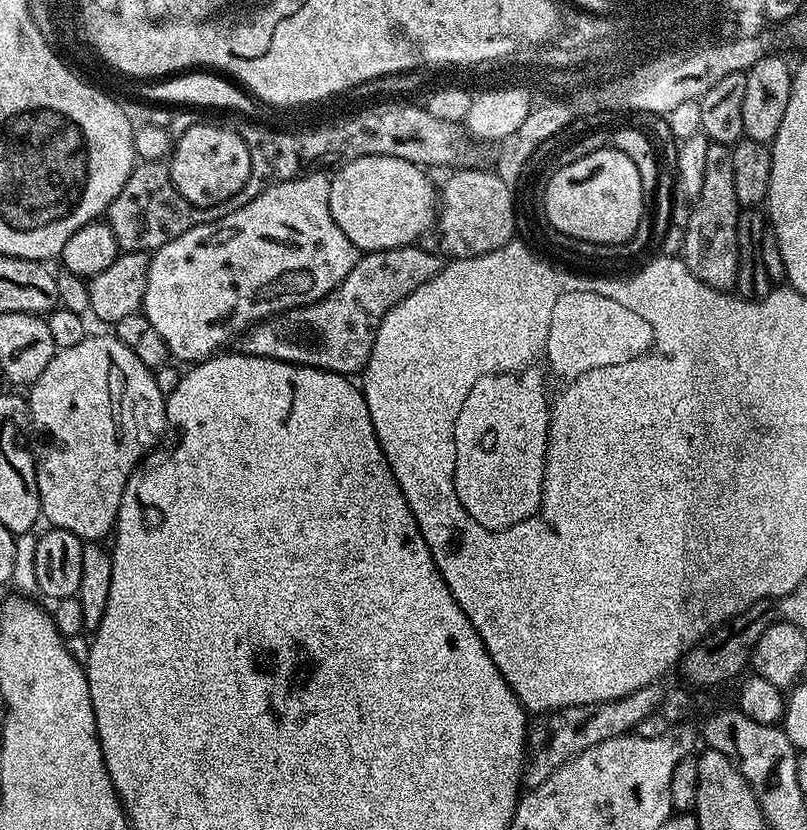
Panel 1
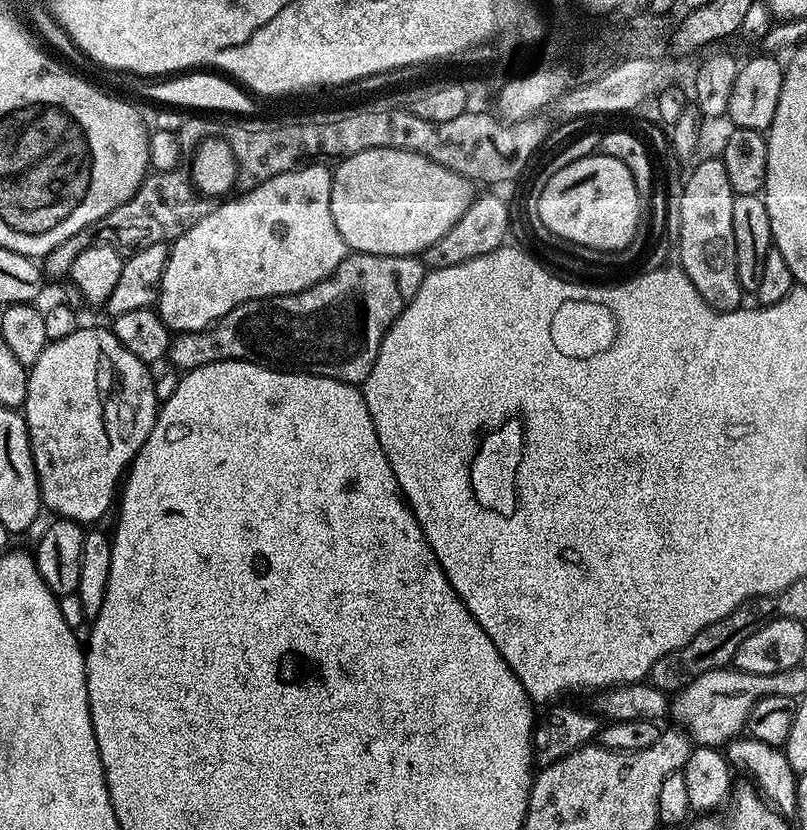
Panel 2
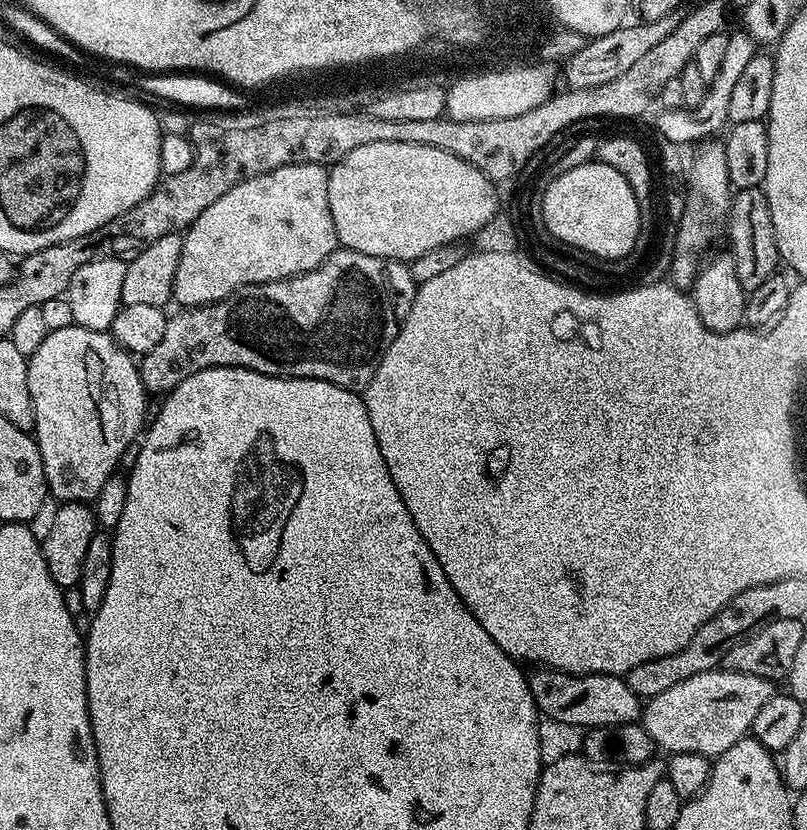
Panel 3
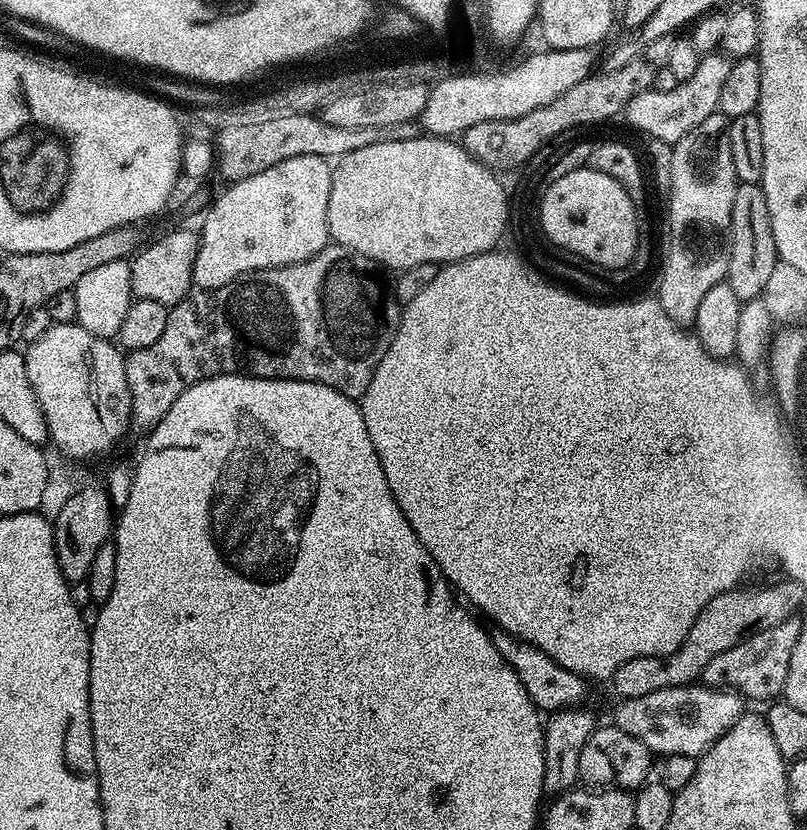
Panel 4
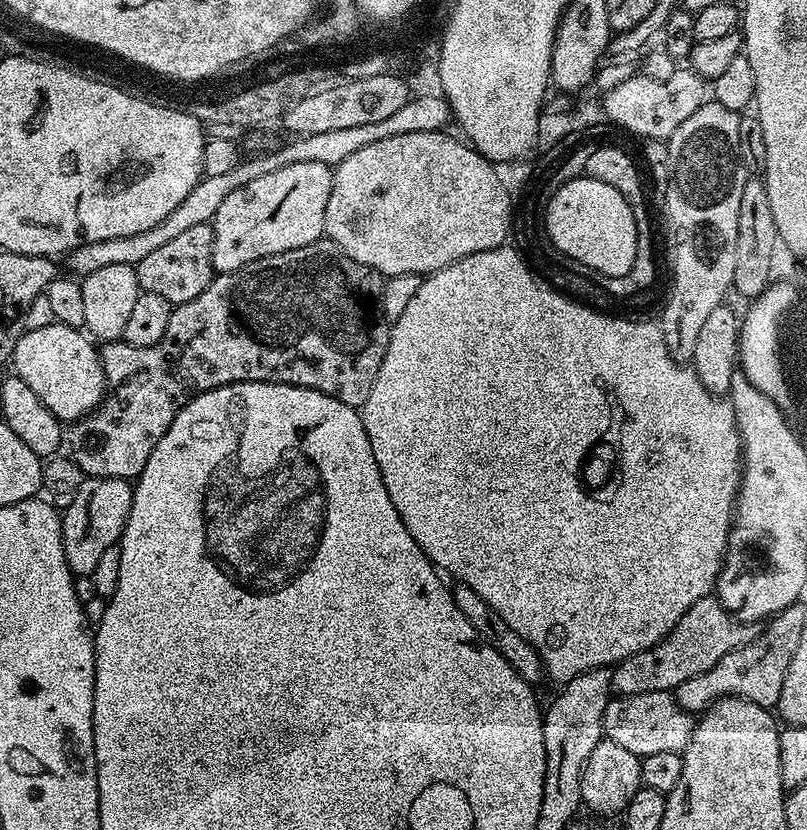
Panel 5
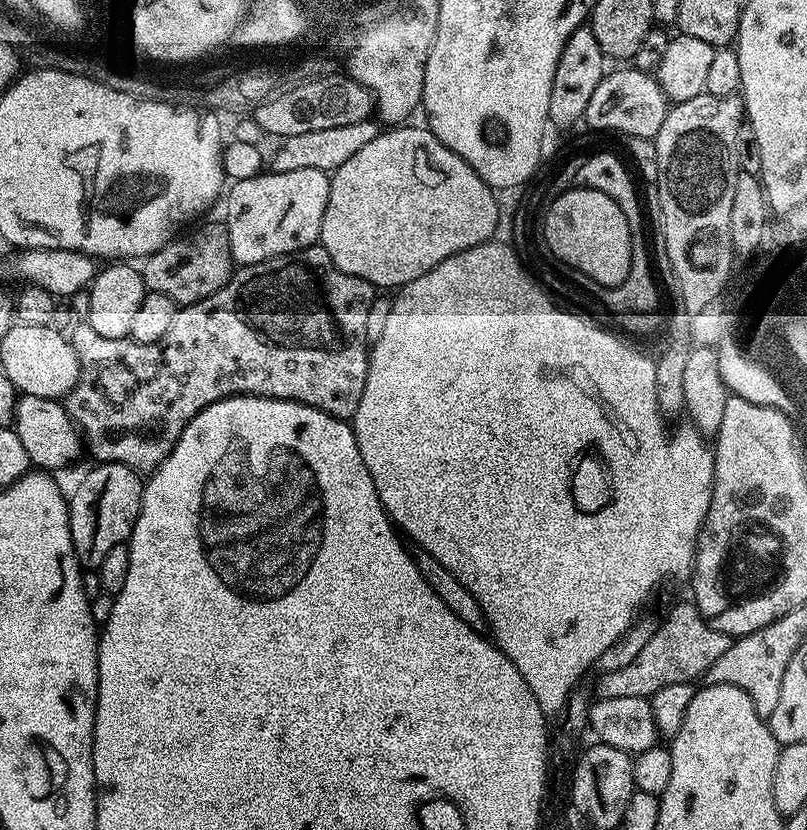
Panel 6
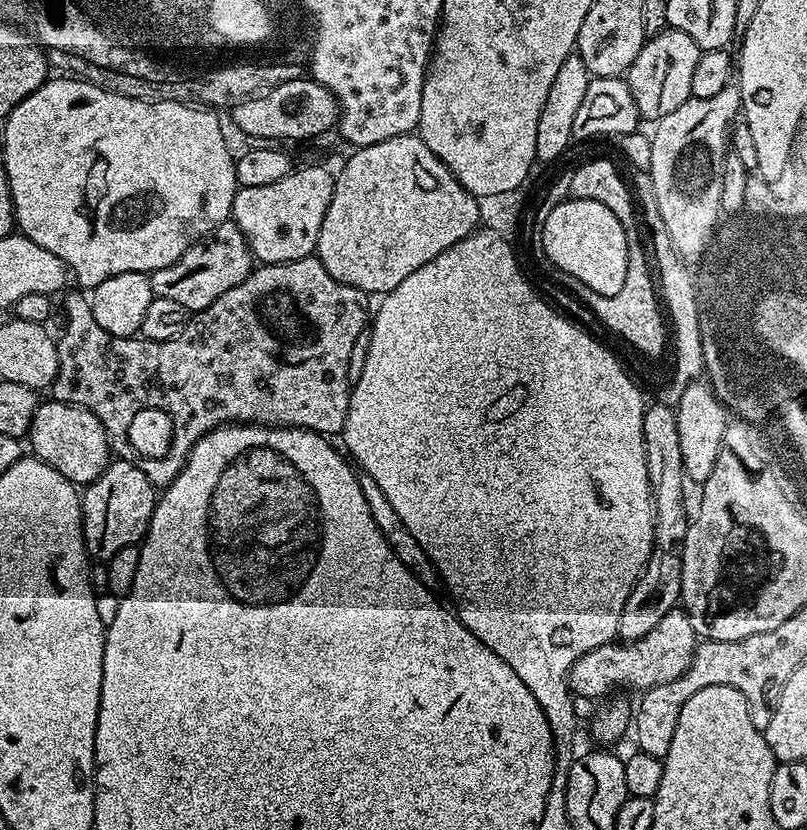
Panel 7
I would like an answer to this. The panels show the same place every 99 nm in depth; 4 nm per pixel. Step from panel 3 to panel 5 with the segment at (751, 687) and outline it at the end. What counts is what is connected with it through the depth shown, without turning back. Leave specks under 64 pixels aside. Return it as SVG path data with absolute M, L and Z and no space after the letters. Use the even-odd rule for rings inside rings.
M671 692L630 694L609 699L604 715L604 734L610 742L618 742L630 754L641 758L650 754L683 753L692 736L693 717L682 706L678 706Z

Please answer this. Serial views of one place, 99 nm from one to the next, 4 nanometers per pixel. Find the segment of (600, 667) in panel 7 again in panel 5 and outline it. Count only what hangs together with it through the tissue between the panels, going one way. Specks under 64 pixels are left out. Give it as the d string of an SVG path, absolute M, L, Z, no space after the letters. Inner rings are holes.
M709 594L698 598L686 614L653 648L642 650L630 658L620 661L612 668L612 690L616 696L630 694L650 694L651 692L675 693L682 682L695 678L698 674L706 674L710 666L715 666L730 650L738 650L738 646L746 646L756 637L758 628L751 620L739 620L730 615L715 595Z

